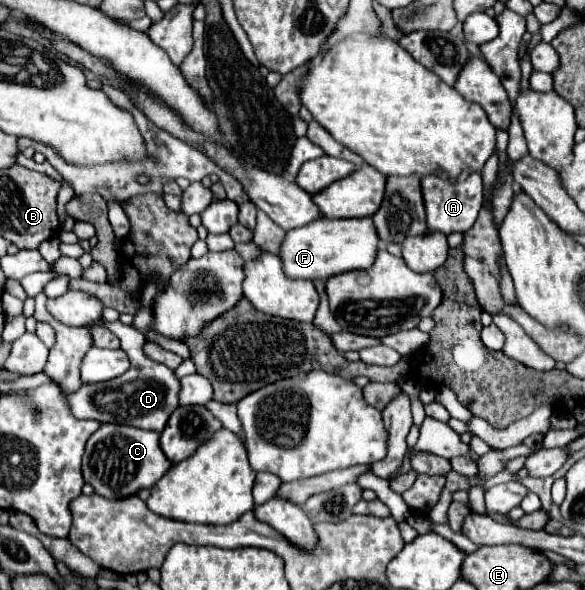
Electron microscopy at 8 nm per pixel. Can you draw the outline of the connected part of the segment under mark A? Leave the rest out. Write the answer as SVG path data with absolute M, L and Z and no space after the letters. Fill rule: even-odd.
M481 173L469 175L461 183L445 183L443 179L437 179L437 175L427 175L421 179L425 209L427 209L427 227L429 231L441 231L445 235L449 233L465 233L469 227L473 227L479 209L483 205L483 183Z

